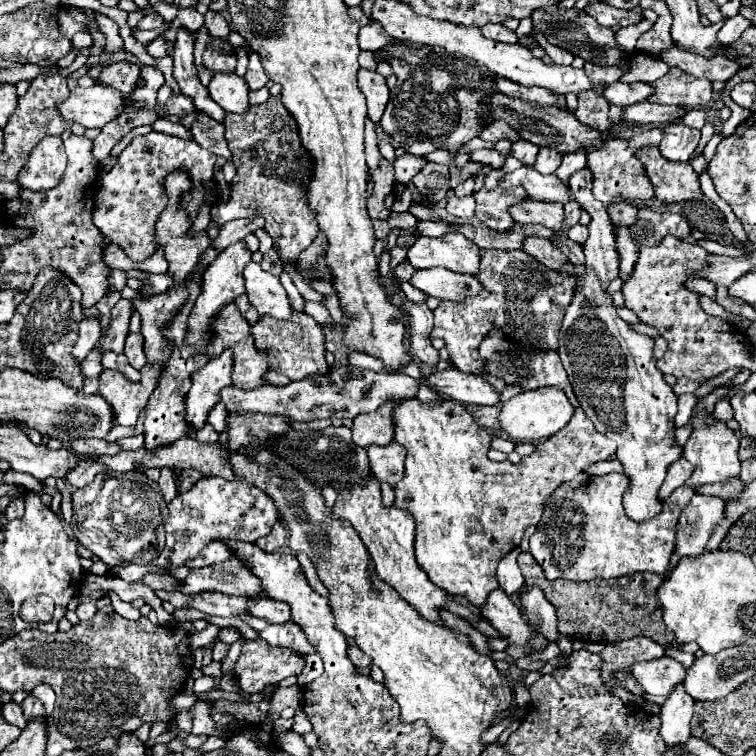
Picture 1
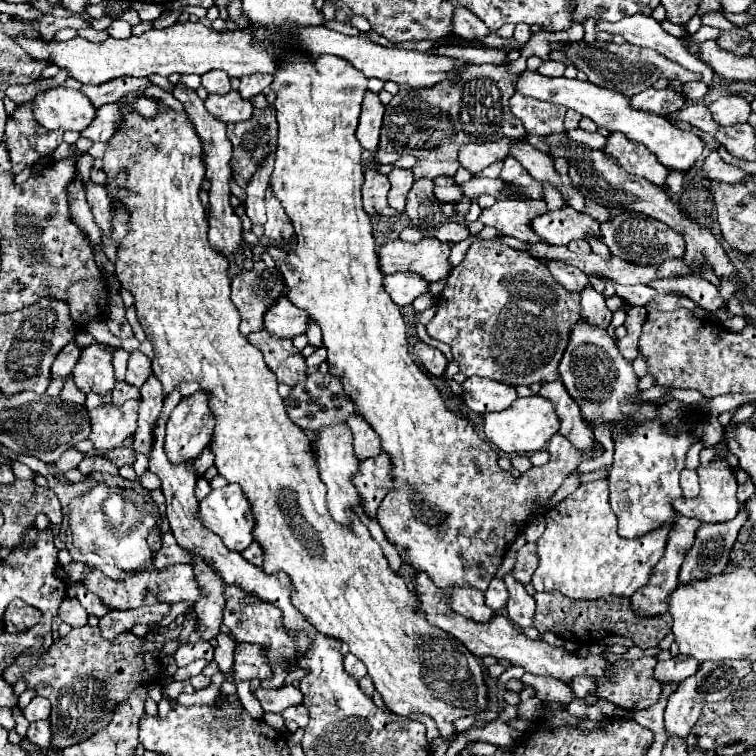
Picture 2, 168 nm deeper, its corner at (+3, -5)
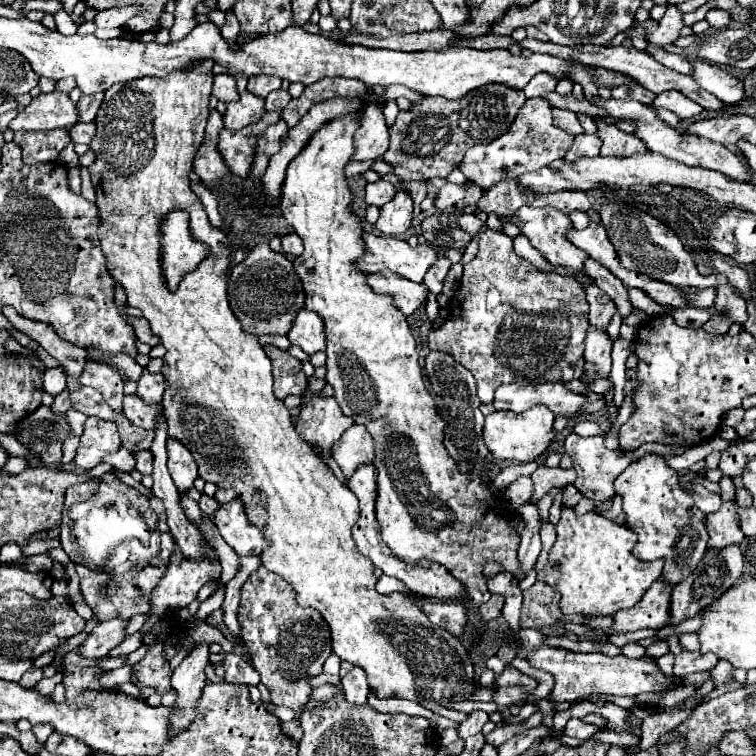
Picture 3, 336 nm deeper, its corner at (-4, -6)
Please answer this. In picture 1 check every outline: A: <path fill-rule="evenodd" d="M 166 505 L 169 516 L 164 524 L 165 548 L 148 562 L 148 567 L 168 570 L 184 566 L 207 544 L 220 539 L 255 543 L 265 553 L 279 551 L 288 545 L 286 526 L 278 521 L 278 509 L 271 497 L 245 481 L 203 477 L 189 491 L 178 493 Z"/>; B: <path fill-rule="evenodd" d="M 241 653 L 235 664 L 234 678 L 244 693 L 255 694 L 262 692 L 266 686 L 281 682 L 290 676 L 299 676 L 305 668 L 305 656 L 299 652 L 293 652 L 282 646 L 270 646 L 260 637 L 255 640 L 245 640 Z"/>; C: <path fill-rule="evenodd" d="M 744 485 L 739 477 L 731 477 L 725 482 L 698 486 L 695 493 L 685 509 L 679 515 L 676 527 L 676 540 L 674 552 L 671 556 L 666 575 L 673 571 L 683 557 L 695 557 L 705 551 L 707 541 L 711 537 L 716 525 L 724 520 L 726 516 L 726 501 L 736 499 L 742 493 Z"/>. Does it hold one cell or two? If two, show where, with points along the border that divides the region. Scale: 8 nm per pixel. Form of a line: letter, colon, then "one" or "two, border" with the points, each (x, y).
A: two, border (278, 522), (266, 533), (253, 542)
B: one
C: two, border (697, 493), (717, 496), (725, 501)

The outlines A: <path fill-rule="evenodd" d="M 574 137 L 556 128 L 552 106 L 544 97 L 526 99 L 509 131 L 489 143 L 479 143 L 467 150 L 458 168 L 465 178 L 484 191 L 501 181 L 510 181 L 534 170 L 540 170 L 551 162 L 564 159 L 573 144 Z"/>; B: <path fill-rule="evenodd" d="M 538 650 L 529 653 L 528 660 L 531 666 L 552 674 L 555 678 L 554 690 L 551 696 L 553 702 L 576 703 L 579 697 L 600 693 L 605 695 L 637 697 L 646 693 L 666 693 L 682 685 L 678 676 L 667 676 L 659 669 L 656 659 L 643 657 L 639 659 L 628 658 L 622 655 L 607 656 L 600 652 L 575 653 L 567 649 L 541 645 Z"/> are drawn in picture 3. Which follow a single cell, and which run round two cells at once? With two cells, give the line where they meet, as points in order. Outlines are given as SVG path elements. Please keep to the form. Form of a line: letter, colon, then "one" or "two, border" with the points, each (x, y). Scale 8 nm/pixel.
A: one
B: one

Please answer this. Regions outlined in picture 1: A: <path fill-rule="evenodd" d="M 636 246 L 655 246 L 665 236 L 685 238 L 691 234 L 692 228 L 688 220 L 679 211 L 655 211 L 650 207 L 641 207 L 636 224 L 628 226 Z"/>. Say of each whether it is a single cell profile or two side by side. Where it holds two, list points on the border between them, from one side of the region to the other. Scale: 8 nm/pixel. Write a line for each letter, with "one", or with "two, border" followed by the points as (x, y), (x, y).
A: one

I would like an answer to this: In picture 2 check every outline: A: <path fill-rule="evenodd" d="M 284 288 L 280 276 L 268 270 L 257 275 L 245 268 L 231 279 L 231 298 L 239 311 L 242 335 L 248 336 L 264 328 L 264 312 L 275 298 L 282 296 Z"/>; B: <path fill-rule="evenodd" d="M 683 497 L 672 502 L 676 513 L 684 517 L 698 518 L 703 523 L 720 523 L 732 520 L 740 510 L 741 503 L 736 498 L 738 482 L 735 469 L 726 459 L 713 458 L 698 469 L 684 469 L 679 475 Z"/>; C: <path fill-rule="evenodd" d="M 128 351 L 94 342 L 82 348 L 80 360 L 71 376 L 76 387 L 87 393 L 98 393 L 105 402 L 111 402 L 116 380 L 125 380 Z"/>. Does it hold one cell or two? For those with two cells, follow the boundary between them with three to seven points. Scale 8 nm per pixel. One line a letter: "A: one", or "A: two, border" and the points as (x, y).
A: one
B: two, border (696, 470), (699, 490), (693, 497), (683, 497)
C: two, border (112, 349), (112, 365), (116, 379)

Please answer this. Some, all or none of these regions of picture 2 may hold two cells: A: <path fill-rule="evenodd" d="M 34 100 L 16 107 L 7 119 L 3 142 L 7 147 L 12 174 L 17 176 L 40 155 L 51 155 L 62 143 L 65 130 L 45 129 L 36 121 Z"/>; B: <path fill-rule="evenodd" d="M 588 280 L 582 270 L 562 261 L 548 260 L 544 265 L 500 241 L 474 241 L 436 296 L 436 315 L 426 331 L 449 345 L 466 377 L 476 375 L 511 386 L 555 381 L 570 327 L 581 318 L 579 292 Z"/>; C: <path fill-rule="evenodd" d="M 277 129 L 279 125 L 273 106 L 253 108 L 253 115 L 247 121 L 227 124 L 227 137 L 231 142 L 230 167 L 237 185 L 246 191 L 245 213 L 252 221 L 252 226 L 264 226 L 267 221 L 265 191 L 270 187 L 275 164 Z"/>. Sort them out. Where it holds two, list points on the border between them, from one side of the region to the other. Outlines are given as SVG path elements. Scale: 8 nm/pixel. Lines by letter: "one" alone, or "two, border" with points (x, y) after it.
A: one
B: two, border (545, 265), (550, 274), (564, 287), (578, 293)
C: two, border (274, 153), (272, 152), (255, 170), (245, 190)

